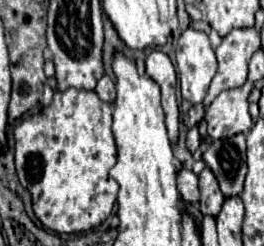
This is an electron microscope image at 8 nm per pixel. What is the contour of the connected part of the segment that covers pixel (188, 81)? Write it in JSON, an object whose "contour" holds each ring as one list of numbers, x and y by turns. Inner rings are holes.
{"contour":[[187,28,177,44,177,66,181,94,191,104,203,102,209,82,217,70,217,58,205,32]]}

